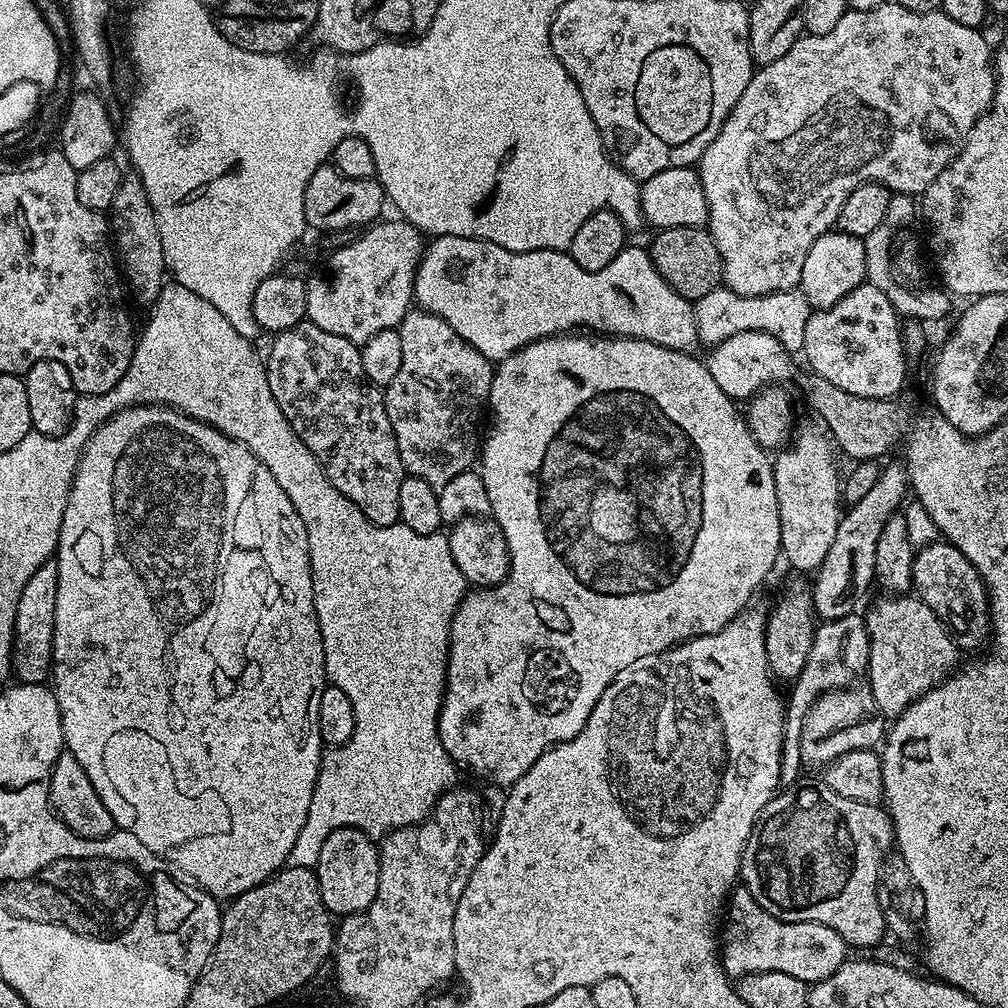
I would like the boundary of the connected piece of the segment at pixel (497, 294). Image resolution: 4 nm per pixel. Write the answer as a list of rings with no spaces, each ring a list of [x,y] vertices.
[[[438,236],[425,247],[424,256],[420,260],[420,265],[416,271],[414,300],[423,311],[432,312],[434,315],[442,317],[467,344],[472,346],[474,350],[478,350],[478,354],[485,356],[489,362],[499,362],[506,359],[507,356],[513,356],[519,348],[525,348],[528,344],[533,344],[535,340],[540,340],[544,336],[572,334],[577,330],[587,330],[592,334],[603,334],[608,338],[645,340],[646,342],[661,344],[663,348],[669,348],[675,352],[689,354],[695,353],[697,351],[695,348],[698,347],[693,305],[686,298],[678,295],[662,278],[662,274],[658,274],[654,262],[648,256],[648,249],[644,246],[641,246],[641,248],[625,246],[618,254],[618,258],[614,258],[614,262],[610,262],[610,266],[606,266],[597,272],[587,272],[578,267],[572,261],[571,255],[564,250],[547,248],[546,250],[534,250],[533,252],[511,252],[494,242],[486,242],[485,240],[475,240],[465,236]]]

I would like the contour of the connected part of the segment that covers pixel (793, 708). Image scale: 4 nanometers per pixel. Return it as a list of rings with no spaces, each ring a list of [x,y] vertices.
[[[853,614],[837,620],[823,621],[813,631],[810,654],[806,658],[806,666],[801,670],[791,685],[792,693],[786,696],[784,713],[784,742],[782,744],[782,762],[780,763],[780,782],[784,786],[792,786],[801,779],[800,739],[802,738],[802,722],[806,718],[808,708],[824,692],[849,687],[855,676],[863,677],[868,671],[868,655],[870,654],[870,638],[868,627],[864,624],[864,616]]]

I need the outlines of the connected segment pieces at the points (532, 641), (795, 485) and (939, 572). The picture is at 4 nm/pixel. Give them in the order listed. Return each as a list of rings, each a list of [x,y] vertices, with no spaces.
[[[511,578],[473,593],[461,600],[448,631],[448,683],[440,704],[440,741],[457,769],[465,768],[492,784],[511,786],[549,748],[575,740],[606,686],[619,672],[647,657],[642,651],[644,636],[637,630],[636,645],[632,646],[629,635],[628,646],[622,646],[621,628],[616,636],[608,633],[610,622],[618,619],[610,610],[612,604],[540,604],[533,588],[518,586]]]
[[[798,432],[795,433],[796,441],[794,436],[787,447],[775,453],[772,473],[780,515],[783,559],[788,559],[789,566],[800,571],[797,573],[812,574],[822,566],[822,562],[826,562],[834,534],[838,534],[842,515],[842,476],[836,473],[836,464],[832,461],[834,448],[825,433]]]
[[[937,538],[931,544],[923,545],[916,552],[912,563],[912,587],[915,595],[934,614],[949,625],[960,624],[964,620],[964,629],[958,632],[958,644],[961,649],[976,648],[985,643],[990,632],[990,609],[988,606],[988,592],[984,588],[984,579],[978,570],[962,554],[962,550],[955,548],[943,538]]]

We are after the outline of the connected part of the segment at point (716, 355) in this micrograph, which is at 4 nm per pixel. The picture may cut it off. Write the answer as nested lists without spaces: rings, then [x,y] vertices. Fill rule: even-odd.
[[[744,332],[734,334],[733,337],[726,341],[715,345],[711,349],[712,352],[706,356],[706,363],[710,370],[710,378],[714,378],[714,382],[718,382],[718,386],[722,386],[722,390],[733,401],[744,402],[756,395],[761,388],[765,386],[772,386],[777,383],[779,376],[784,376],[792,368],[793,357],[784,350],[779,340],[764,332]]]

